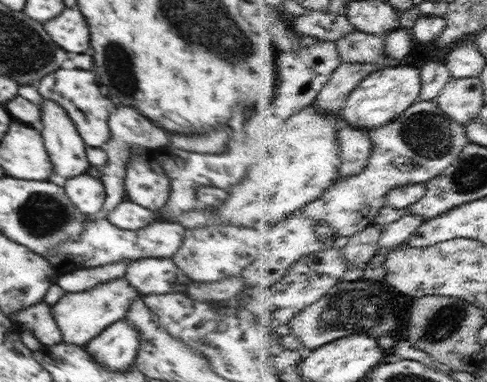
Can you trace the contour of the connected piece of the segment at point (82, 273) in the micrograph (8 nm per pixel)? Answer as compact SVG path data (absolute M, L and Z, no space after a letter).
M130 259L111 263L101 267L89 269L73 269L66 273L58 274L55 283L59 284L66 292L80 292L86 289L93 289L105 281L124 277L127 266L131 263Z

